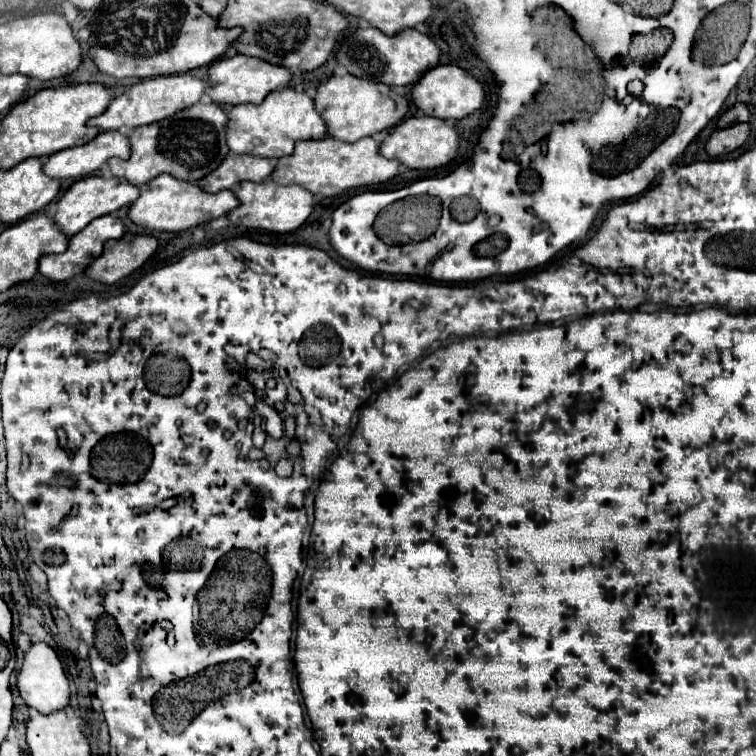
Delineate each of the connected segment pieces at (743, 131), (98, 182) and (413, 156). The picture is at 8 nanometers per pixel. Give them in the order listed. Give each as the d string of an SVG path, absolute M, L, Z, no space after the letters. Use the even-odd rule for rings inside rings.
M736 123L732 127L726 127L726 129L718 129L714 131L708 141L706 141L706 153L708 155L724 155L724 153L730 153L734 149L738 149L748 137L748 125L746 123Z
M88 175L80 181L76 181L60 199L58 199L58 211L54 215L54 223L56 227L60 227L60 231L64 231L64 235L72 237L78 231L82 231L92 219L108 215L116 209L128 207L132 201L136 201L140 195L140 189L130 185L124 179L112 177L112 179L104 179L104 177L96 177L96 175Z
M414 115L404 119L400 125L392 127L384 141L380 143L380 155L386 159L396 159L410 169L434 169L446 165L458 151L458 133L452 125L442 119Z

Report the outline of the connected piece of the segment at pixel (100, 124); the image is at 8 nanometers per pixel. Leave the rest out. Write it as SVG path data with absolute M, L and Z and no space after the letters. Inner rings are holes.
M170 75L170 77L138 81L134 85L128 85L124 89L124 93L120 93L116 99L112 99L112 103L106 107L106 111L102 115L98 115L96 119L90 119L88 127L98 127L102 131L106 131L106 129L120 131L124 127L136 129L140 125L162 121L162 119L174 115L176 111L180 111L192 103L198 103L204 89L206 89L206 81L196 79L192 75Z

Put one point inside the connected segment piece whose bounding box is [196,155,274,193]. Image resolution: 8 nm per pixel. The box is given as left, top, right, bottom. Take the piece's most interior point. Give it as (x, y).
(237, 168)

